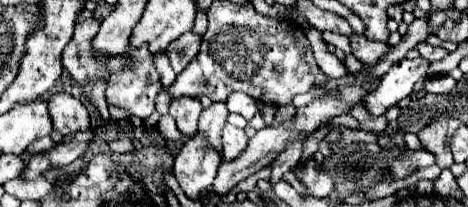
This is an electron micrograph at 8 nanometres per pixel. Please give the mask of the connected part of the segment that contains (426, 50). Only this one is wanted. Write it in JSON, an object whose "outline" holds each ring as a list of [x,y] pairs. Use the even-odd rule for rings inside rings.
{"outline":[[[420,42],[420,44],[416,46],[416,50],[420,52],[420,56],[422,56],[422,58],[426,58],[426,60],[430,60],[430,62],[442,60],[442,58],[448,54],[444,48],[434,48],[434,46],[426,44],[426,42]]]}

